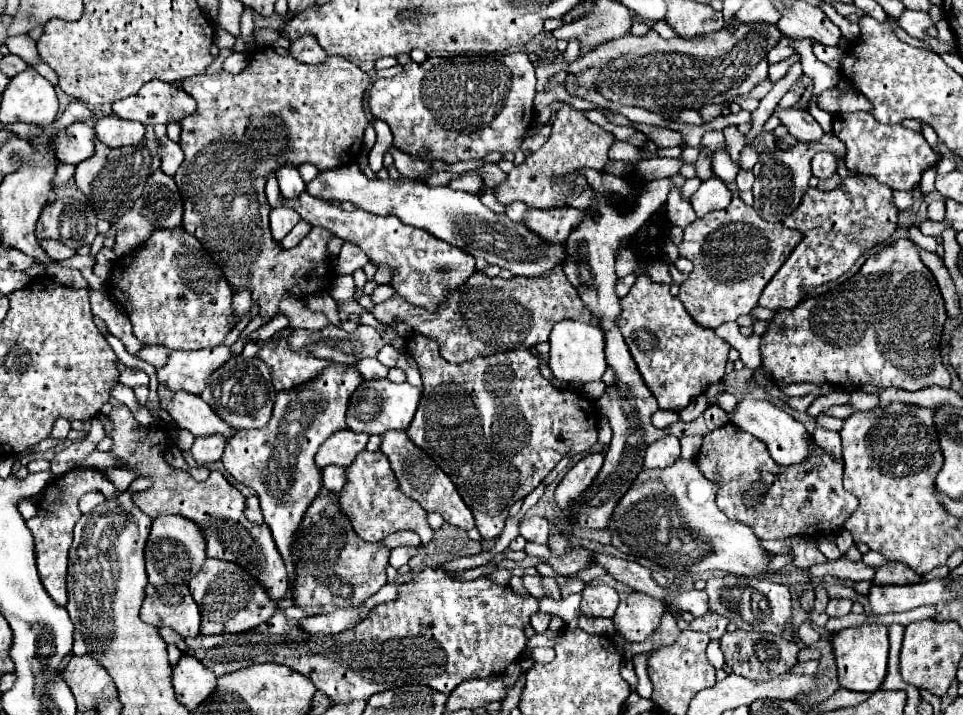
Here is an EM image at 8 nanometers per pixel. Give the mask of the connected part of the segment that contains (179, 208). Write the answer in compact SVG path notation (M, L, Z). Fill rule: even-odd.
M155 171L155 175L151 175L143 187L143 195L135 201L135 205L117 221L111 223L111 229L117 231L115 235L115 247L113 253L117 257L123 257L127 253L131 253L135 247L139 247L153 231L157 229L173 229L177 225L181 225L183 219L183 201L179 195L179 189L173 181L173 177L165 175L163 171Z

